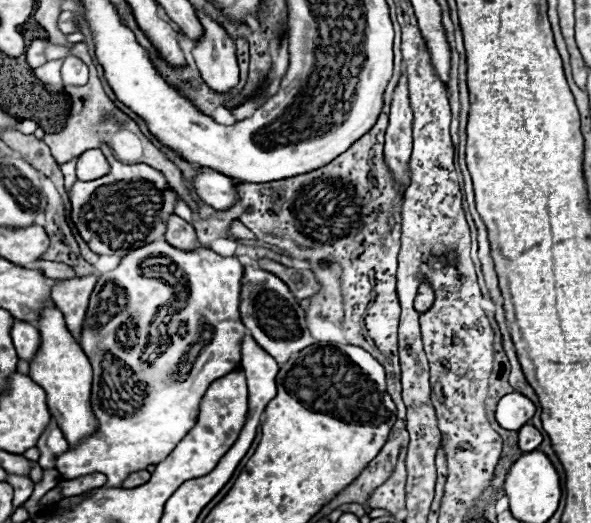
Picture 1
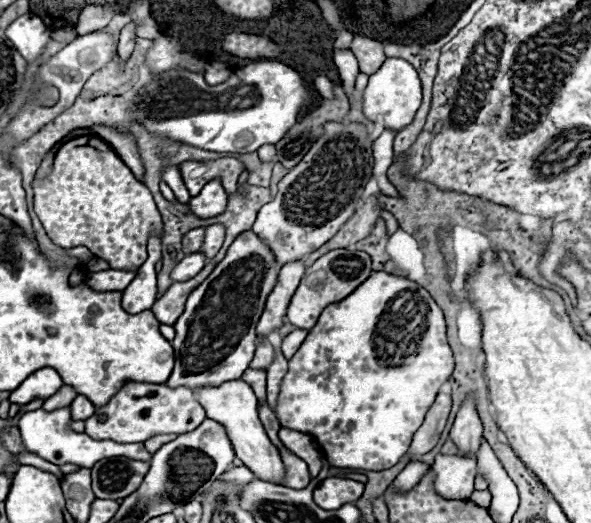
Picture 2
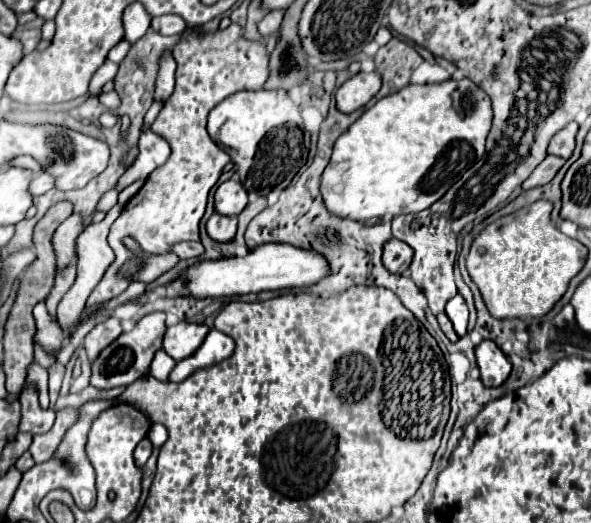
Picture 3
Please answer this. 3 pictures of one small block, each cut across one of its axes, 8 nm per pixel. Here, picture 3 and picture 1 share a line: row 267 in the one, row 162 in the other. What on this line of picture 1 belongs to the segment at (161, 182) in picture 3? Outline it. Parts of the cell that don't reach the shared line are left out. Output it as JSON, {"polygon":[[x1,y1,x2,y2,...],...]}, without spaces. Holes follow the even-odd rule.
{"polygon":[[102,144,100,148,110,162,110,174,92,182,76,182,70,190,70,218,80,236,96,254,120,256,142,248,152,240,162,240,166,232,164,220,174,214,178,202,166,176,148,164,124,164,116,160,108,144]]}

